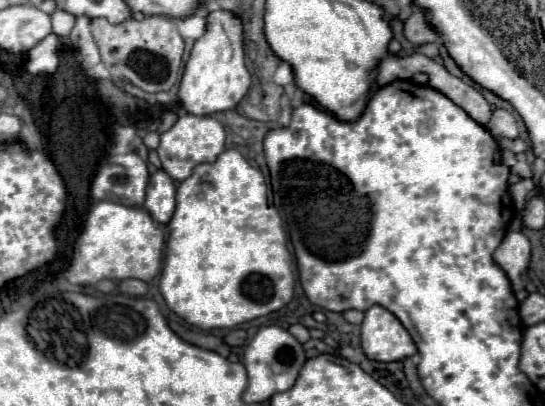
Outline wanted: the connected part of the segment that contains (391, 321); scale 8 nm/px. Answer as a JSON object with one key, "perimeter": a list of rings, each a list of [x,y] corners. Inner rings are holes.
{"perimeter":[[[382,306],[366,310],[360,340],[364,354],[378,362],[402,360],[418,352],[400,320]]]}

